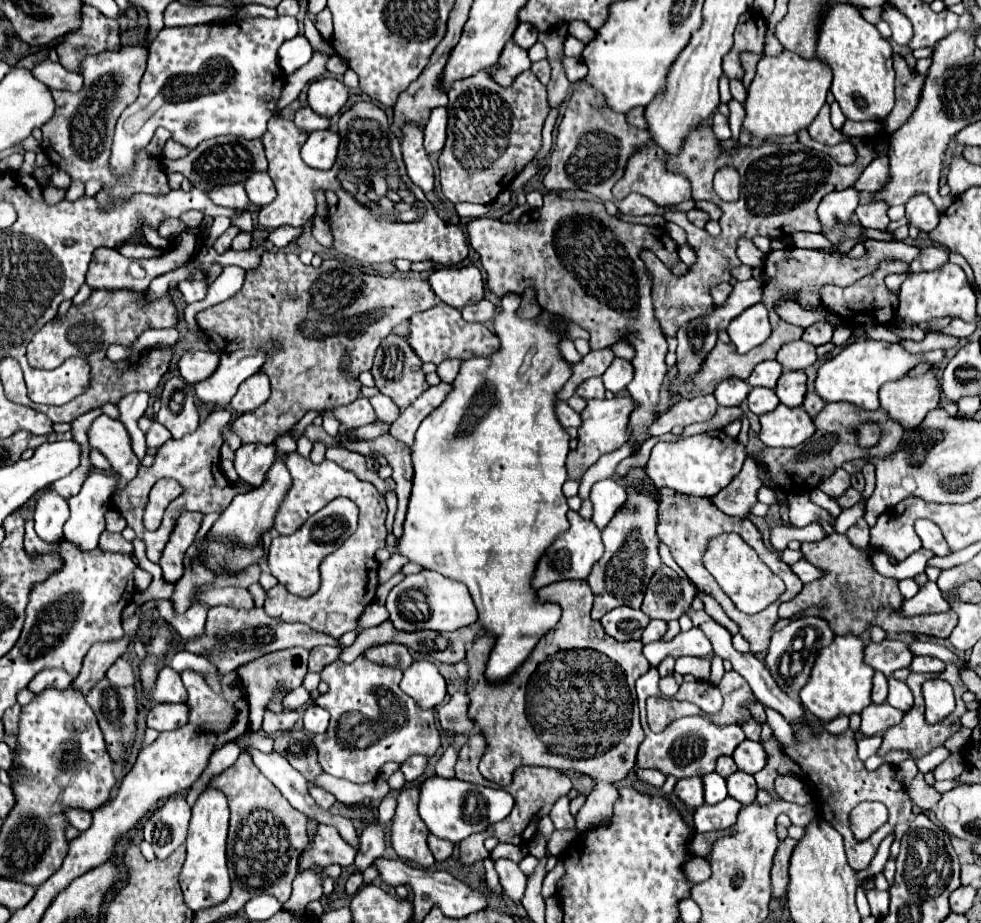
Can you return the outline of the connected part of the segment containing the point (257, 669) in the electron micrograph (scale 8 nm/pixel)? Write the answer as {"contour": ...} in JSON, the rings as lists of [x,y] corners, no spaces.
{"contour":[[[289,648],[289,650],[279,650],[279,652],[265,654],[259,660],[243,664],[235,670],[241,676],[243,686],[247,688],[247,700],[249,700],[249,706],[251,706],[251,712],[249,712],[251,730],[261,728],[263,708],[279,694],[279,690],[283,690],[283,688],[293,690],[293,688],[301,686],[305,674],[307,674],[307,658],[309,658],[309,652],[305,648]]]}

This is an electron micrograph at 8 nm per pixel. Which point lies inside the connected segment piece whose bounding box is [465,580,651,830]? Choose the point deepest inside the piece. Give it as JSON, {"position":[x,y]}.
{"position":[568,707]}

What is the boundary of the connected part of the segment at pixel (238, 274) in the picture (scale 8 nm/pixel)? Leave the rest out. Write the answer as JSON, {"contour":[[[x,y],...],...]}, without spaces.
{"contour":[[[225,266],[223,272],[213,280],[207,292],[207,296],[199,302],[194,302],[186,306],[185,312],[183,312],[183,318],[185,318],[185,322],[189,324],[191,334],[195,334],[199,340],[205,342],[205,335],[198,328],[195,314],[205,308],[223,302],[223,300],[229,298],[229,296],[233,296],[233,294],[241,288],[241,284],[243,284],[243,274],[245,274],[245,270],[239,268],[239,266]]]}

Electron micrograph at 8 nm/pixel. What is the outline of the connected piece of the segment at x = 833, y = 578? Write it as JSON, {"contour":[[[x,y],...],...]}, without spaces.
{"contour":[[[829,534],[821,542],[805,542],[801,546],[805,558],[825,570],[821,580],[809,582],[803,590],[789,602],[779,606],[779,616],[789,618],[799,610],[809,606],[821,608],[821,618],[827,618],[831,628],[837,634],[857,634],[861,636],[869,624],[881,626],[885,632],[913,632],[913,634],[931,634],[939,638],[947,638],[957,624],[957,616],[953,610],[943,614],[929,614],[929,616],[915,616],[915,618],[901,618],[901,594],[897,588],[897,580],[885,578],[877,574],[869,562],[869,554],[853,548],[845,534]]]}

